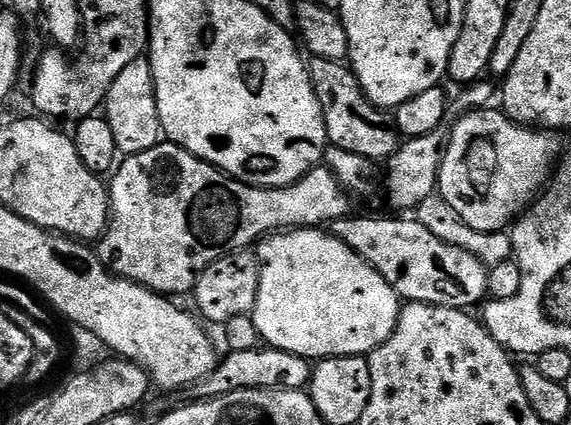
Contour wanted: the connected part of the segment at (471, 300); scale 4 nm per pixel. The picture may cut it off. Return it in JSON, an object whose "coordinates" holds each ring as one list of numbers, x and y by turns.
{"coordinates":[[352,215,334,221,330,225,331,235,345,242,362,258,404,301,416,304,432,304,438,308,474,309,488,299,487,270,469,250,449,246,441,242,418,219,378,220,375,216]]}

